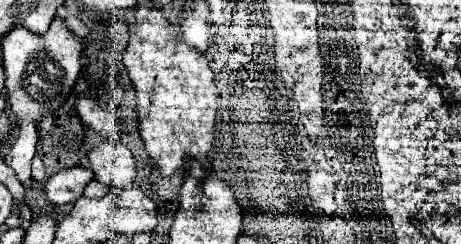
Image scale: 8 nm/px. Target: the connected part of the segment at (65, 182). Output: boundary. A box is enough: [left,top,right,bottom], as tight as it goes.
[32,156,94,205]

